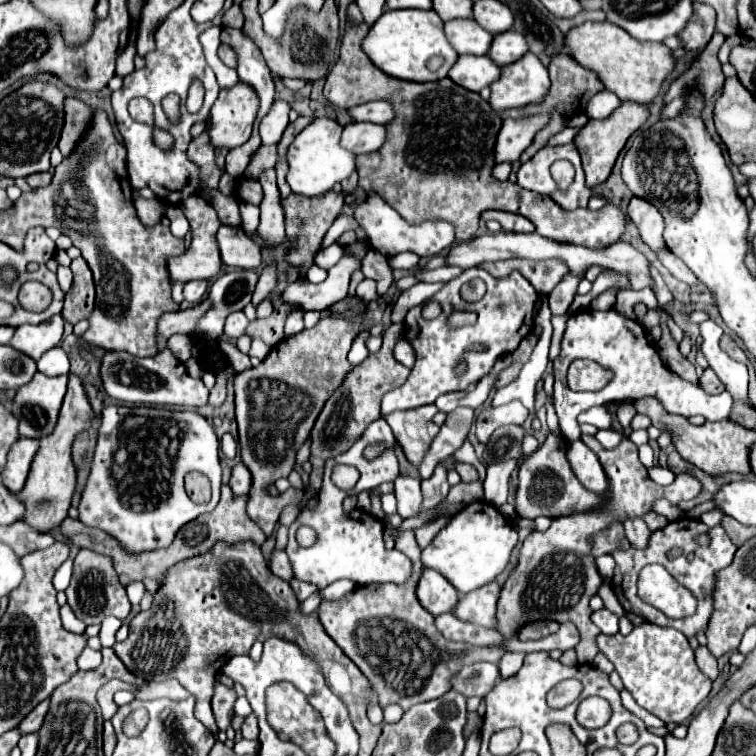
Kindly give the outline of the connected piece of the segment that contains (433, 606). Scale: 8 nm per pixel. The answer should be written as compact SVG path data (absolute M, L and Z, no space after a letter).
M423 569L419 585L417 585L417 597L419 603L431 613L431 615L441 615L451 611L457 601L459 593L457 589L437 571L433 569Z

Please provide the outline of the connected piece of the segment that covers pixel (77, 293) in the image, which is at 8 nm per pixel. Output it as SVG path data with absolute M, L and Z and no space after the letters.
M83 257L71 261L71 271L73 271L73 285L65 295L65 307L61 315L69 325L75 325L87 319L95 309L95 285L91 269L87 267Z

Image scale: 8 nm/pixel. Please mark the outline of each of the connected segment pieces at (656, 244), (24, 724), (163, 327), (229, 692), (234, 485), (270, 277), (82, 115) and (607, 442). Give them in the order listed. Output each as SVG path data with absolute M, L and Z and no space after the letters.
M631 197L629 205L627 205L627 215L635 223L635 227L639 229L641 239L653 251L665 245L665 241L663 241L663 229L665 229L663 217L649 201L645 201L641 197Z
M41 701L41 703L19 723L19 731L25 733L25 735L27 735L27 733L35 733L35 731L41 727L47 709L49 709L49 701Z
M203 301L197 307L191 307L185 311L165 313L159 319L159 335L171 337L175 333L187 333L187 331L195 329L195 321L199 321L199 317L203 317L203 313L207 313L207 307L211 307L211 303Z
M215 683L213 697L211 697L211 709L213 709L213 717L217 721L217 727L229 727L231 725L229 711L233 711L235 699L237 699L235 689L229 689L221 683Z
M237 463L231 469L231 479L229 479L229 487L233 489L235 495L247 495L251 489L251 473L243 463Z
M277 263L261 265L261 277L259 277L257 289L255 289L255 293L253 293L253 305L255 305L255 307L273 293L273 289L275 289L275 285L277 285L277 277L279 277Z
M67 97L63 107L65 107L65 125L63 125L63 133L61 133L57 147L61 149L63 155L69 155L71 149L75 147L75 141L79 141L79 137L89 127L93 113L87 103L73 99L73 97Z
M607 429L607 431L597 431L597 441L603 445L603 447L607 447L607 449L615 449L617 445L619 445L619 441L621 441L621 435L617 433L617 431L613 431L613 429Z

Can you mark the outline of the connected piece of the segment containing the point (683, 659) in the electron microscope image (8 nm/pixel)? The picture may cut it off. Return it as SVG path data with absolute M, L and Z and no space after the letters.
M643 623L639 627L635 627L629 635L605 635L600 633L596 639L599 651L612 662L615 671L621 675L623 685L633 693L635 701L645 707L647 711L651 711L653 715L657 715L661 721L665 723L685 723L693 711L709 697L711 693L711 679L707 675L703 675L699 671L699 667L695 665L695 657L693 657L693 649L689 647L687 637L671 627L657 627L651 623Z

